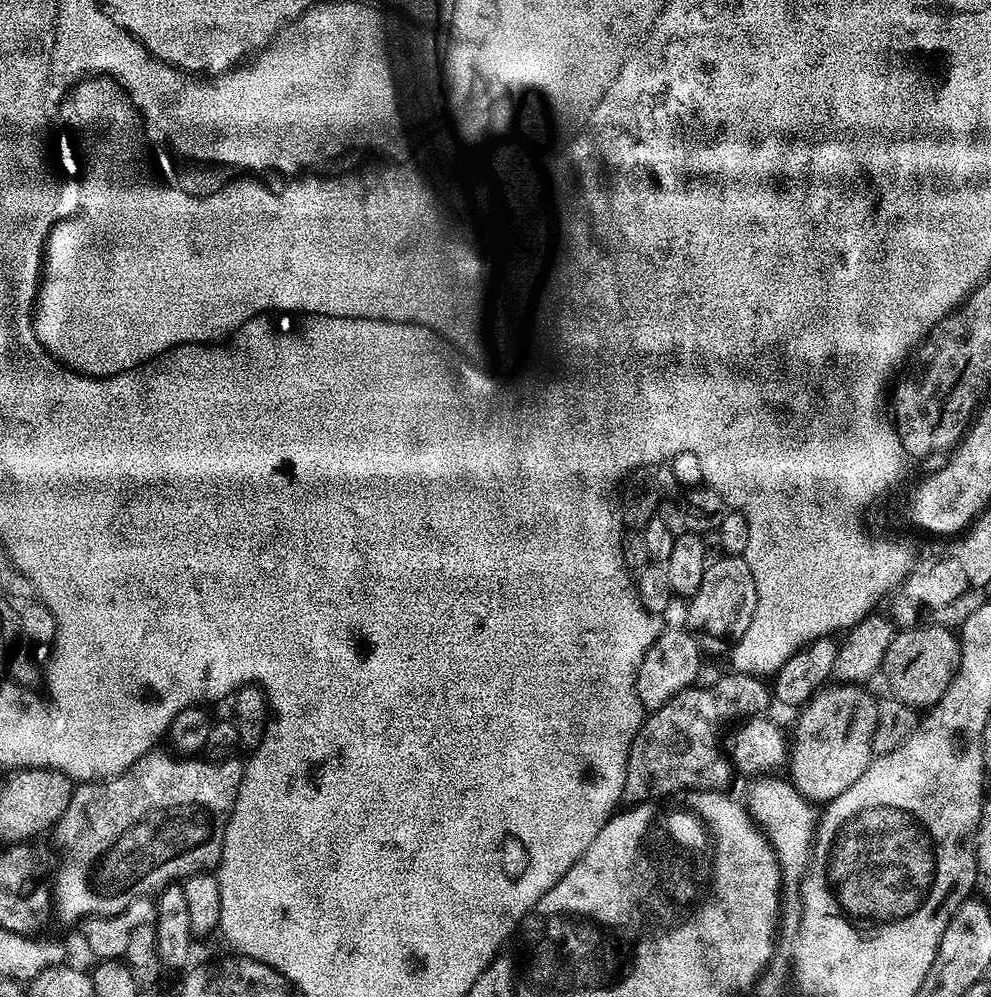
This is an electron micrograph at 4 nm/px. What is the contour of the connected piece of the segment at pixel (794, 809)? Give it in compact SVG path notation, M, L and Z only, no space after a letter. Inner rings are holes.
M764 774L752 784L748 792L746 807L752 823L763 833L776 856L776 865L780 868L782 885L782 915L784 928L788 934L794 934L800 928L800 882L808 868L808 857L812 852L812 837L816 835L818 812L813 801L798 794L794 785L787 779L779 780L776 774Z

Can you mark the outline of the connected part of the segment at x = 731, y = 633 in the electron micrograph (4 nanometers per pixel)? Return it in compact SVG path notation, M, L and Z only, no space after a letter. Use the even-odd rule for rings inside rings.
M721 555L721 560L713 559L702 574L702 586L687 601L688 624L693 633L701 634L702 648L705 653L729 651L730 645L742 638L750 618L754 618L754 606L757 594L754 590L754 578L750 566L743 556Z

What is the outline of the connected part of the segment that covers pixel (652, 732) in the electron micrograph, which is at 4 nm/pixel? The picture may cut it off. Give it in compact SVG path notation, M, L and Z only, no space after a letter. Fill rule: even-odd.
M731 675L722 677L713 688L693 686L682 690L640 725L628 751L622 797L625 805L643 804L671 792L727 789L734 768L725 749L720 749L720 731L727 724L755 717L768 700L770 704L770 692L763 679Z

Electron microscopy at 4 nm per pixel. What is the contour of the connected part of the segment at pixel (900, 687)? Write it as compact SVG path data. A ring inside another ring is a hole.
M924 624L905 628L893 635L884 655L882 677L895 699L913 710L927 710L939 702L942 694L946 694L946 686L950 686L959 661L960 641L957 633L948 626Z

